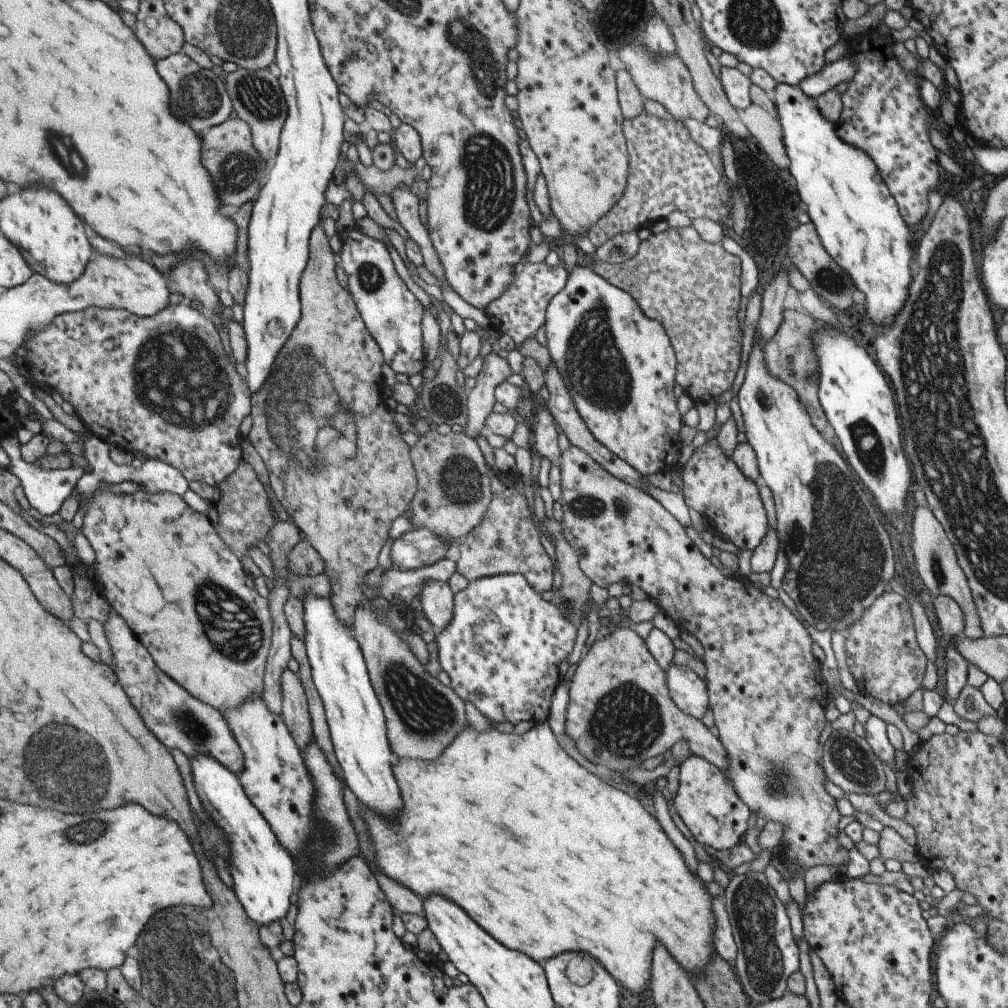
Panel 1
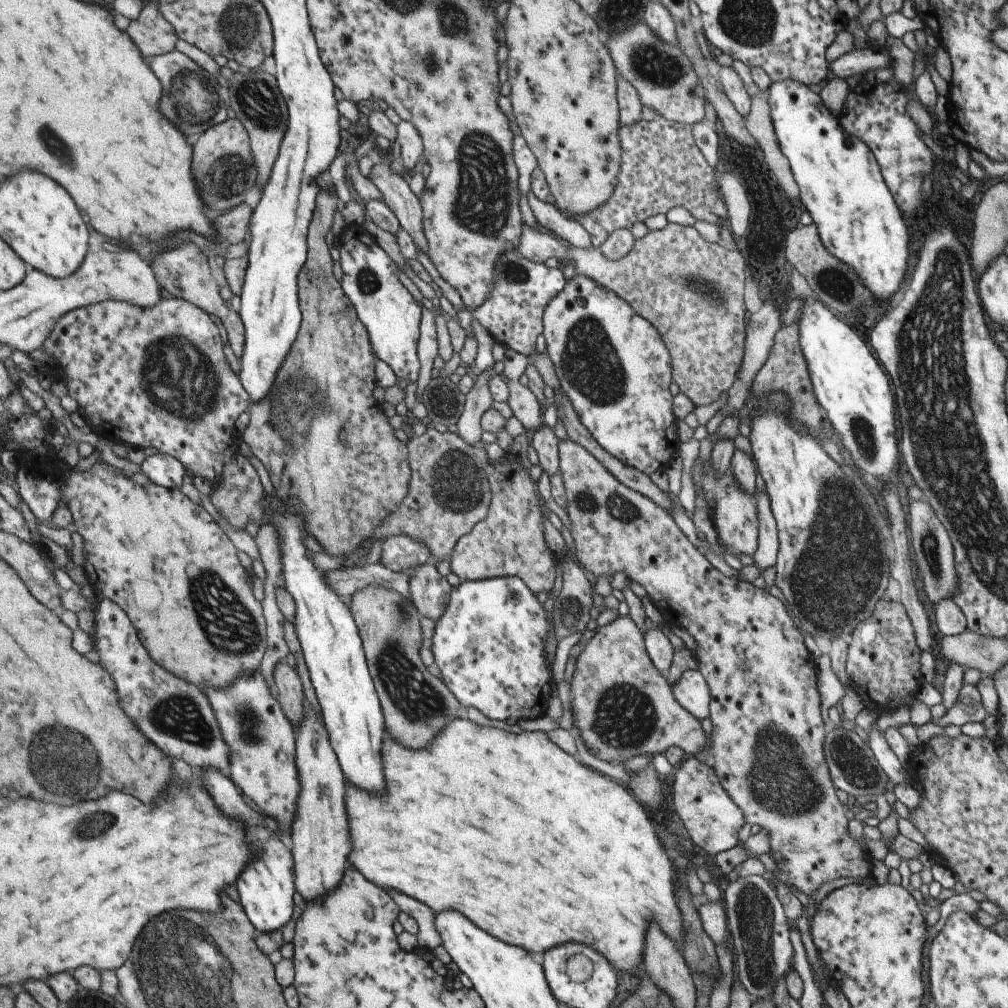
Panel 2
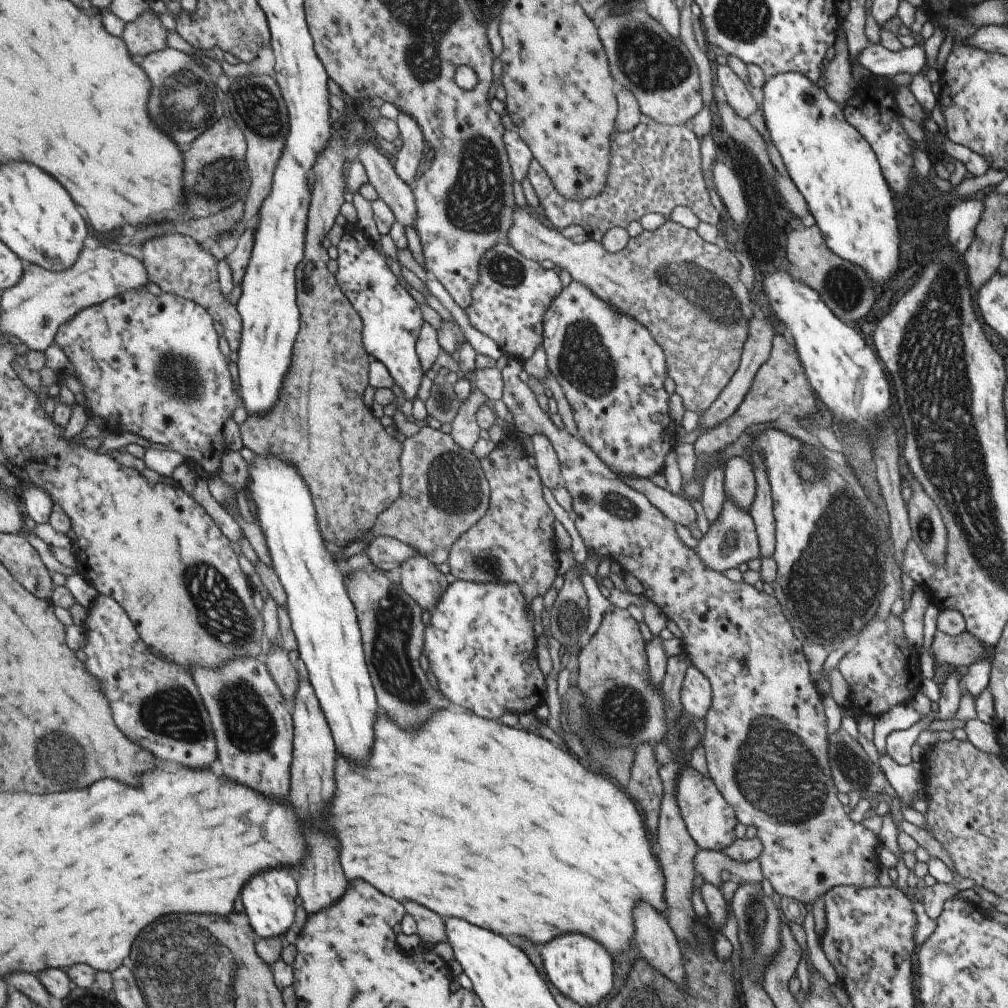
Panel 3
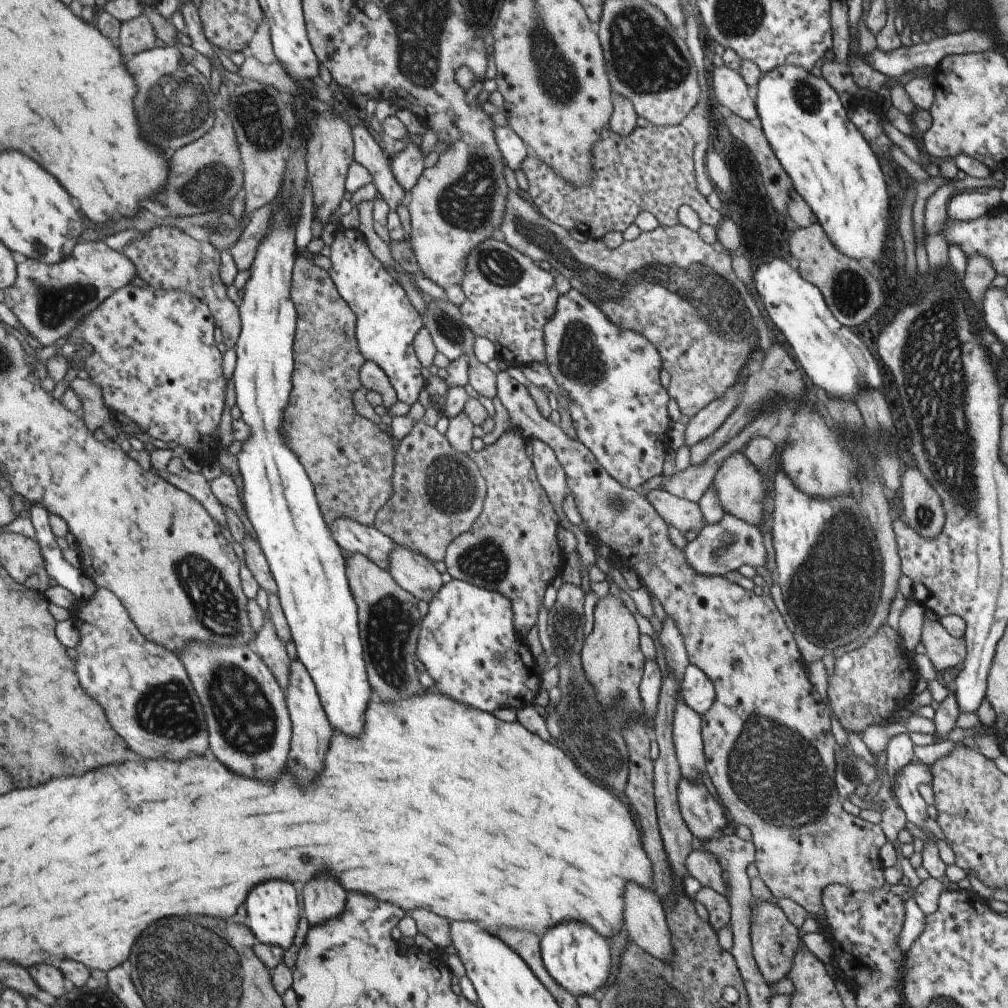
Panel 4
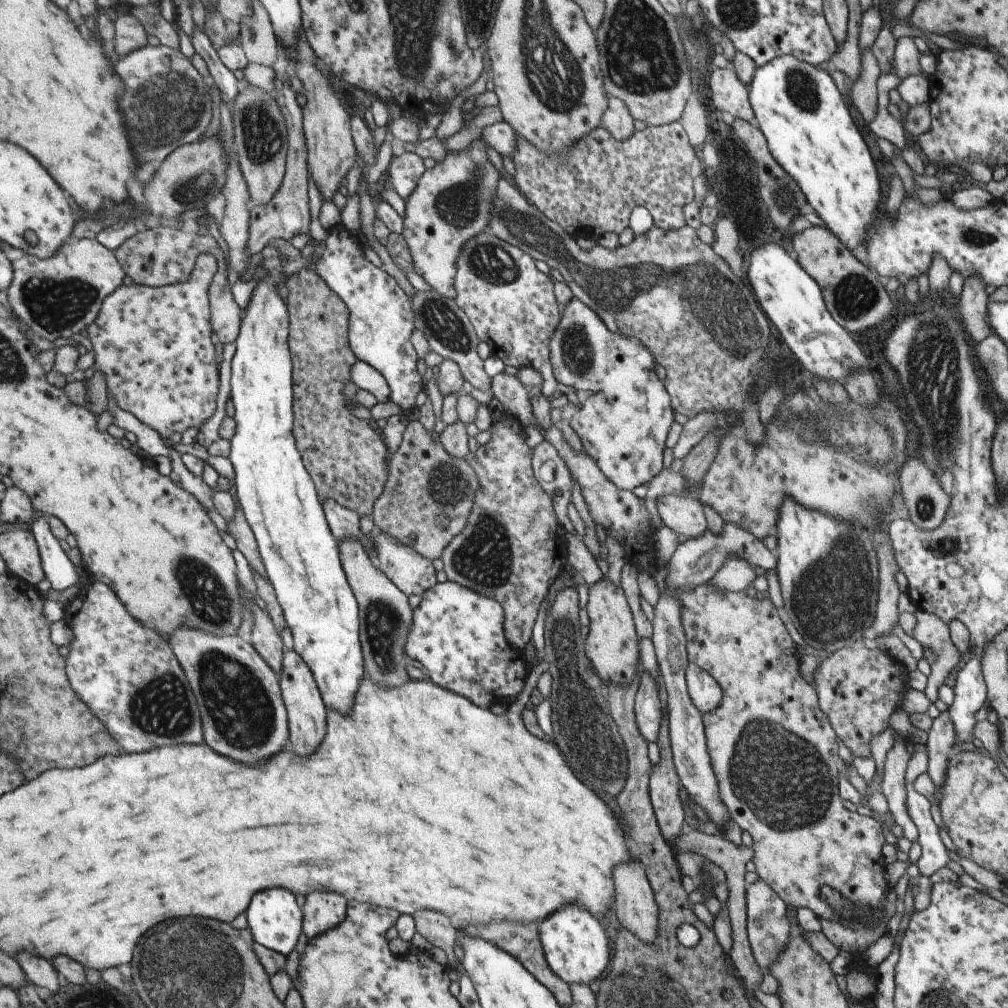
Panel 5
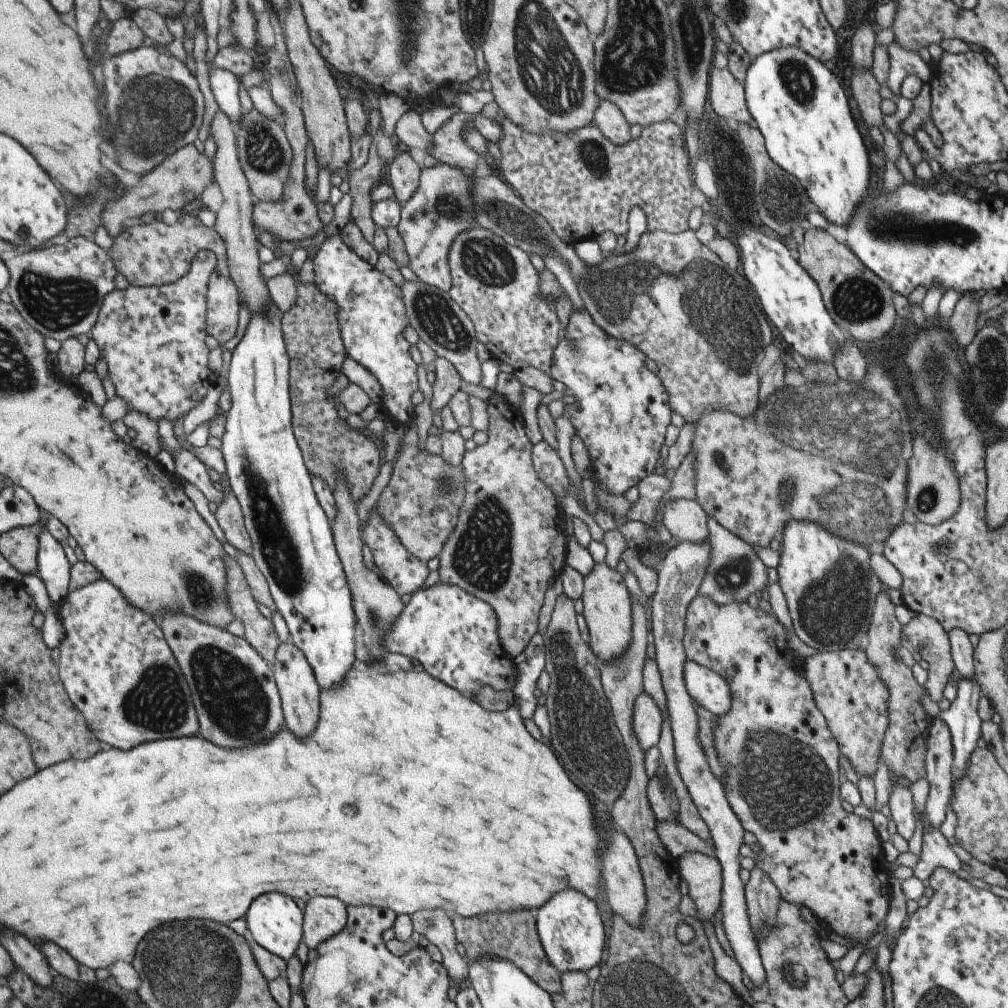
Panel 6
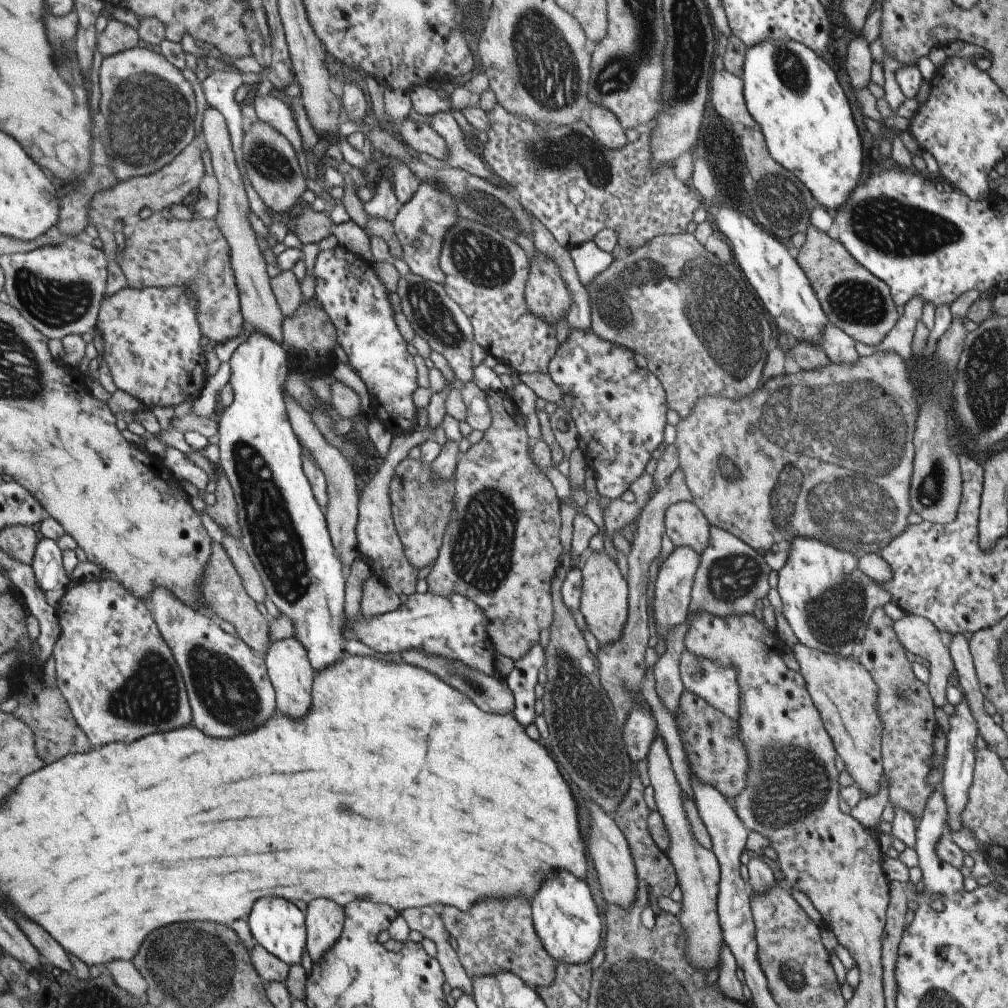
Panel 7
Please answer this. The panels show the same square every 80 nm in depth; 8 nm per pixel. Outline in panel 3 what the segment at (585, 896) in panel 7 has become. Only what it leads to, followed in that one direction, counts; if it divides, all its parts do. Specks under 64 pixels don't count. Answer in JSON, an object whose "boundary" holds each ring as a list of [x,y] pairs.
{"boundary":[[[563,934],[541,946],[544,976],[557,993],[582,1007],[597,1007],[613,986],[613,960],[608,952],[589,937]]]}

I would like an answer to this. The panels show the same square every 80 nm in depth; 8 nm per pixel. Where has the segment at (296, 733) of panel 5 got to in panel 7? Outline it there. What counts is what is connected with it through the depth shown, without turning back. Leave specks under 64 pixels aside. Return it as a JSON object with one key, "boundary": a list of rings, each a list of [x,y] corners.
{"boundary":[[[293,636],[273,640],[268,646],[264,663],[267,676],[274,688],[276,710],[287,718],[293,718],[293,720],[303,718],[311,706],[312,682],[315,674],[309,664],[305,649]]]}

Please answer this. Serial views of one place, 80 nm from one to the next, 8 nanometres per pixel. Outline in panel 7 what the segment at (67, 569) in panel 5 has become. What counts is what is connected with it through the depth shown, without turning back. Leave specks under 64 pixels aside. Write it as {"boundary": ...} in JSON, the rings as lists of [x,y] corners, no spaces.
{"boundary":[[[41,536],[32,567],[48,601],[53,604],[59,602],[70,579],[65,575],[56,540]]]}

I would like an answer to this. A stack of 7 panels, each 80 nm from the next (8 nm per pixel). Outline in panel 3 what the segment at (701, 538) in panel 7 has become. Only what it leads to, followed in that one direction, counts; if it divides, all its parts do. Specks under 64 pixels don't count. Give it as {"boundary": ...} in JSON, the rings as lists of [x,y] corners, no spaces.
{"boundary":[[[623,475],[621,480],[633,490],[643,494],[645,498],[661,514],[675,523],[688,525],[695,522],[695,512],[688,500],[680,498],[679,495],[670,493],[667,488],[655,486],[648,478],[628,477]]]}

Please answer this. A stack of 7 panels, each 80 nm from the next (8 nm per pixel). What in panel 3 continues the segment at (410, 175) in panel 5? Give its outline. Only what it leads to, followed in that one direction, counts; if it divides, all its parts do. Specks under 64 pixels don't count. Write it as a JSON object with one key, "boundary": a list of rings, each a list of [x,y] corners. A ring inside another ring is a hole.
{"boundary":[[[399,113],[396,120],[399,150],[391,157],[393,168],[397,176],[408,185],[413,186],[413,176],[417,176],[417,165],[420,165],[421,150],[426,136],[424,136],[409,115]],[[416,173],[416,174],[415,174]]]}

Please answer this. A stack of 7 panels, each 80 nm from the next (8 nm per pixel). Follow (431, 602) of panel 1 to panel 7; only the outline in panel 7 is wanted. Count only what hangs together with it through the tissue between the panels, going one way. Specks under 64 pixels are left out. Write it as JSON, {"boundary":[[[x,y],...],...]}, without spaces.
{"boundary":[[[425,426],[420,432],[409,430],[393,433],[389,444],[390,455],[382,463],[372,478],[367,479],[367,484],[358,496],[358,517],[355,525],[356,547],[359,554],[364,554],[371,560],[369,563],[371,574],[375,575],[385,586],[389,587],[397,596],[409,596],[415,592],[418,568],[411,566],[404,555],[401,541],[396,533],[388,501],[388,488],[395,467],[400,460],[407,457],[413,446],[421,444],[428,439],[435,439],[434,430]]]}

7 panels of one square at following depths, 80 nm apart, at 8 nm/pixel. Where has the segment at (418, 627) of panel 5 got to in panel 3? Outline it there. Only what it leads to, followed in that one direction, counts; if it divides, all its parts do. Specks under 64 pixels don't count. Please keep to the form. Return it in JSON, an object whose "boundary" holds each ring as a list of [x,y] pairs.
{"boundary":[[[456,580],[445,589],[440,596],[439,602],[430,614],[429,624],[424,626],[424,643],[422,644],[422,653],[428,658],[428,666],[431,666],[433,676],[437,683],[437,688],[443,696],[446,696],[453,704],[462,706],[466,712],[473,713],[478,717],[498,721],[504,712],[512,712],[517,715],[533,712],[537,706],[544,704],[545,700],[545,683],[544,675],[537,667],[535,655],[536,637],[533,635],[533,613],[526,605],[526,598],[522,595],[522,590],[518,584],[502,582],[476,583],[471,581]]]}

